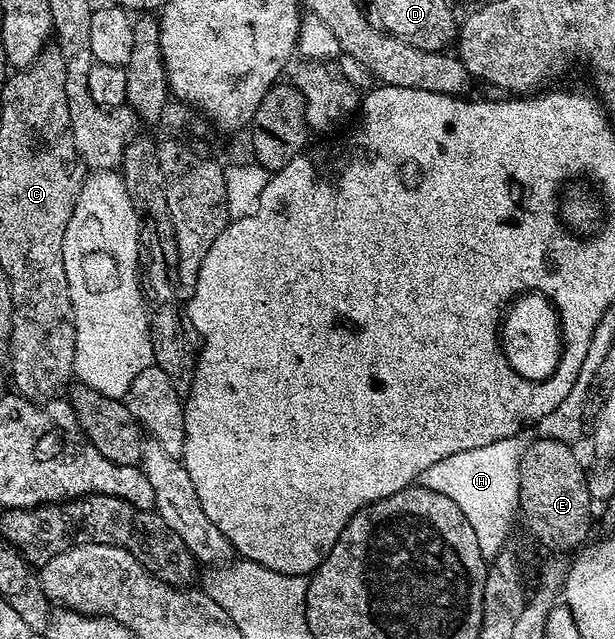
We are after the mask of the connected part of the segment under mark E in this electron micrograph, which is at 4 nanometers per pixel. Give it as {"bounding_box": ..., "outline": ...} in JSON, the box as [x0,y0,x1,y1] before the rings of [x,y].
{"bounding_box":[518,437,594,552],"outline":[[[537,437],[536,442],[528,442],[524,447],[524,458],[520,462],[520,504],[518,514],[524,517],[528,530],[545,546],[548,552],[572,550],[583,547],[589,541],[588,529],[592,526],[594,501],[588,491],[588,477],[576,459],[573,447],[567,442]]]}

